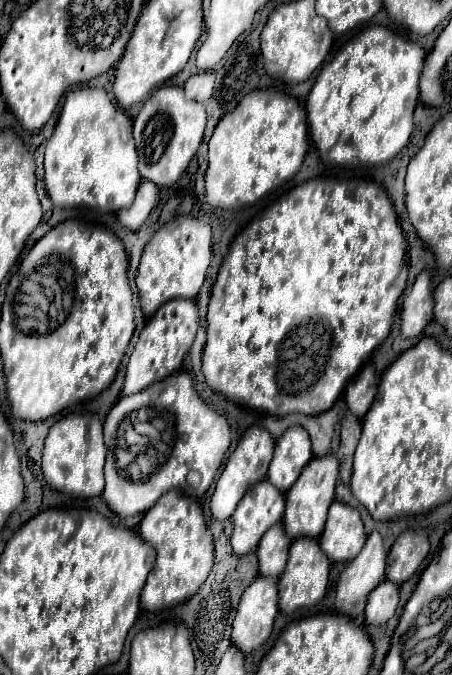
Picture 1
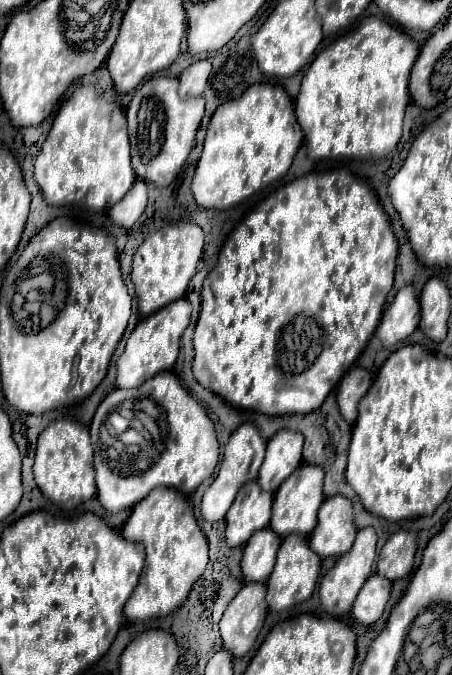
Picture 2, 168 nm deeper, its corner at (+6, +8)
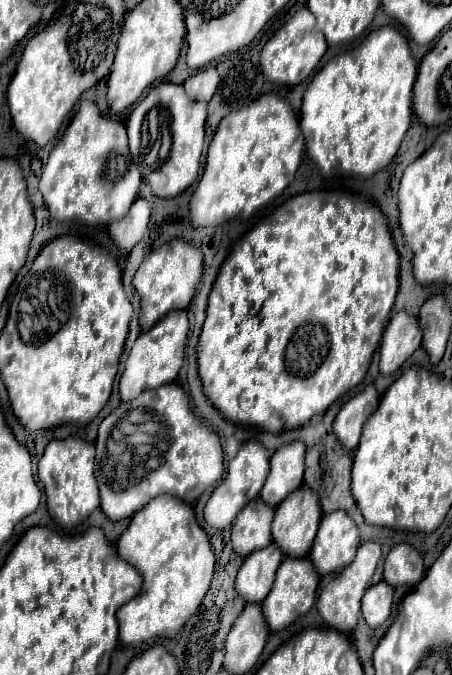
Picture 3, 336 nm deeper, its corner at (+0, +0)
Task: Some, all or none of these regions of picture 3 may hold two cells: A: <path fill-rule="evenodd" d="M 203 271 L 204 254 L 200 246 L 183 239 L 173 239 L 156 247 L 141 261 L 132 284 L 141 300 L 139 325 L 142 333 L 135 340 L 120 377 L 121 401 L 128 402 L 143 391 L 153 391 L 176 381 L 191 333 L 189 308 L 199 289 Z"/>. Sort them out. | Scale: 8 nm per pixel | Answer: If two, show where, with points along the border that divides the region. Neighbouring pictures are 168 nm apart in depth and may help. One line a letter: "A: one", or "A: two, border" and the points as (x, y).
A: two, border (188, 310), (180, 308), (171, 310), (147, 330), (142, 331)

